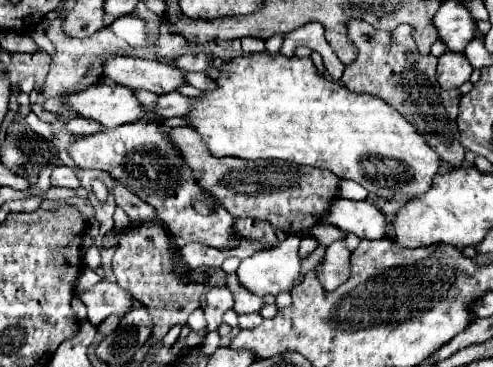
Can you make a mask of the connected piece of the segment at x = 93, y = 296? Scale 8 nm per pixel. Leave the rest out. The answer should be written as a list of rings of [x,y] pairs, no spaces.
[[[102,280],[84,292],[74,292],[74,296],[86,304],[88,322],[92,326],[100,326],[110,314],[126,314],[132,310],[132,298],[128,298],[116,282],[108,280]]]

